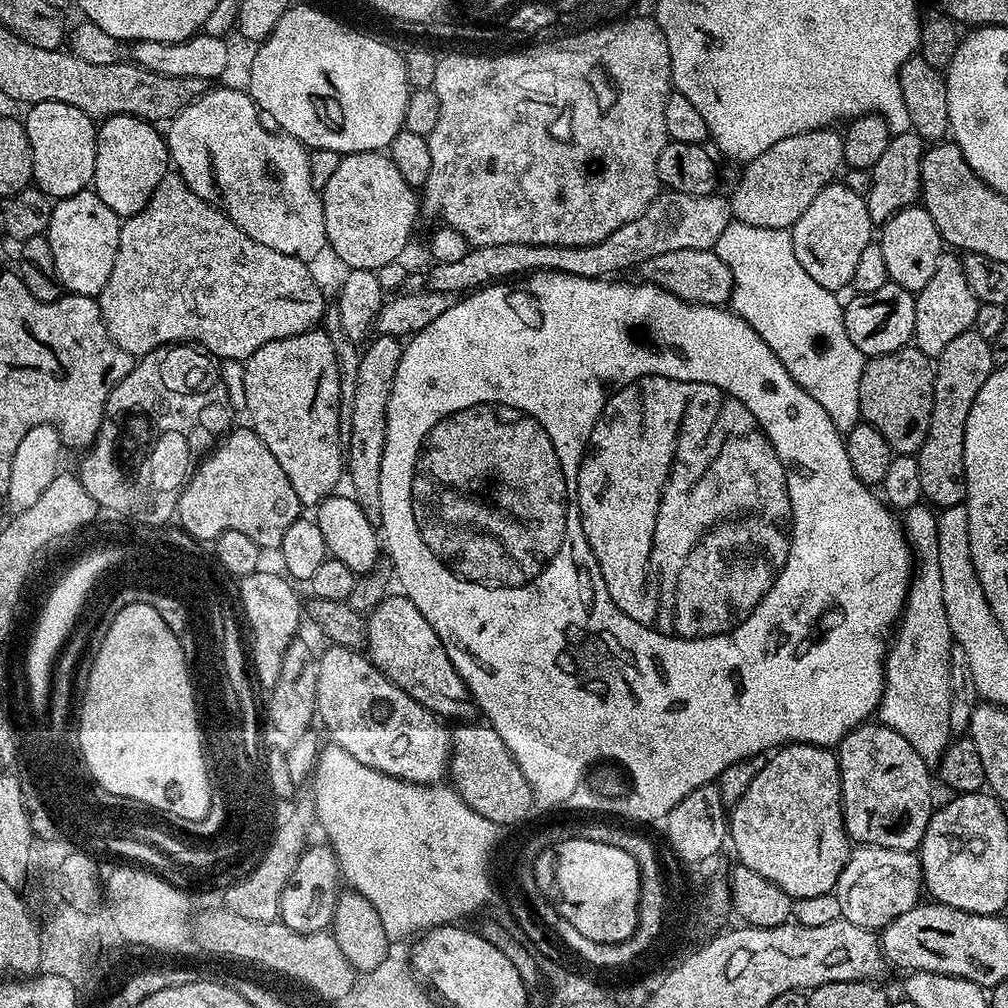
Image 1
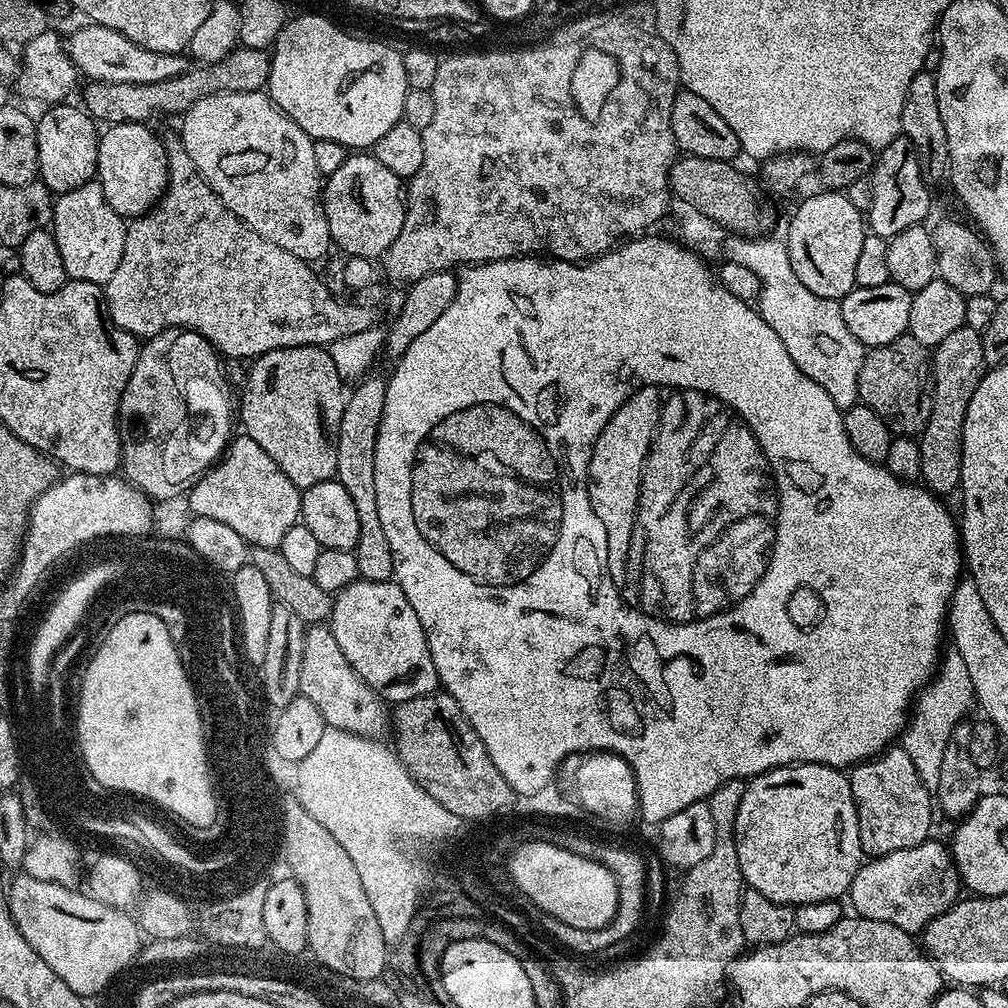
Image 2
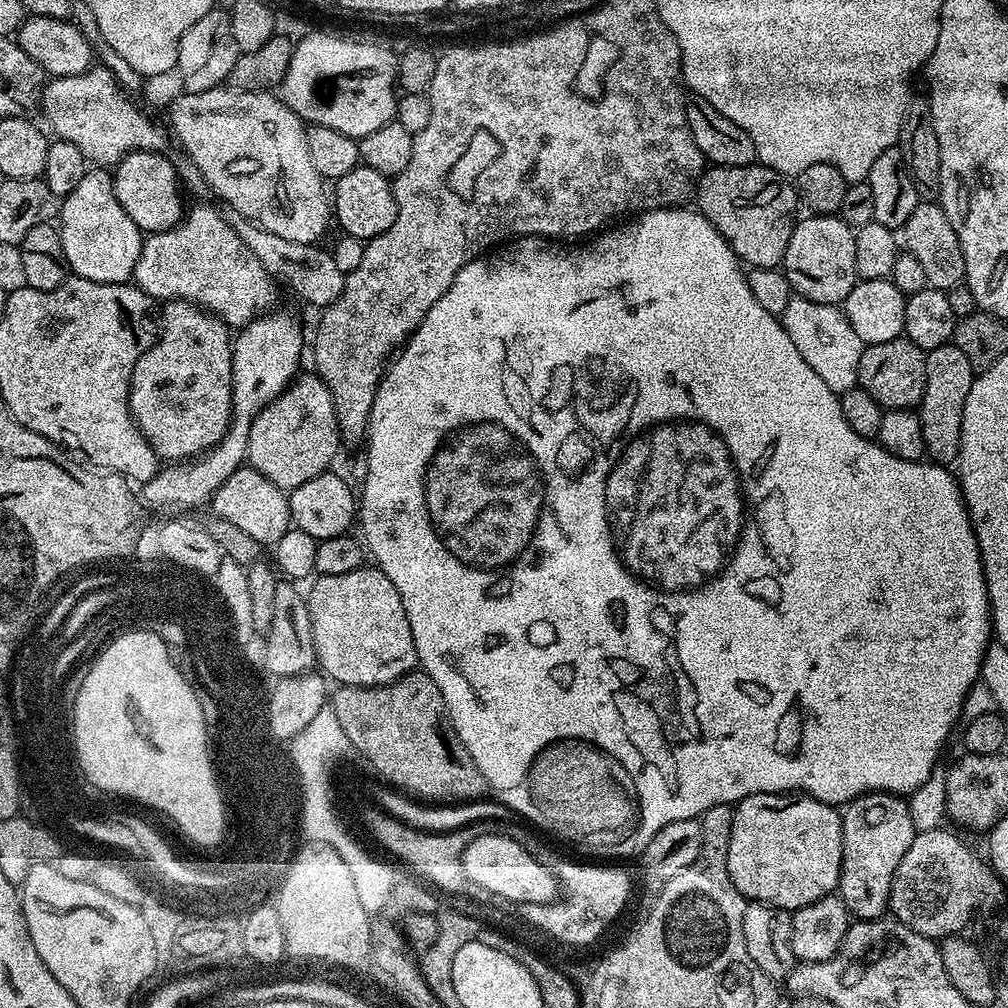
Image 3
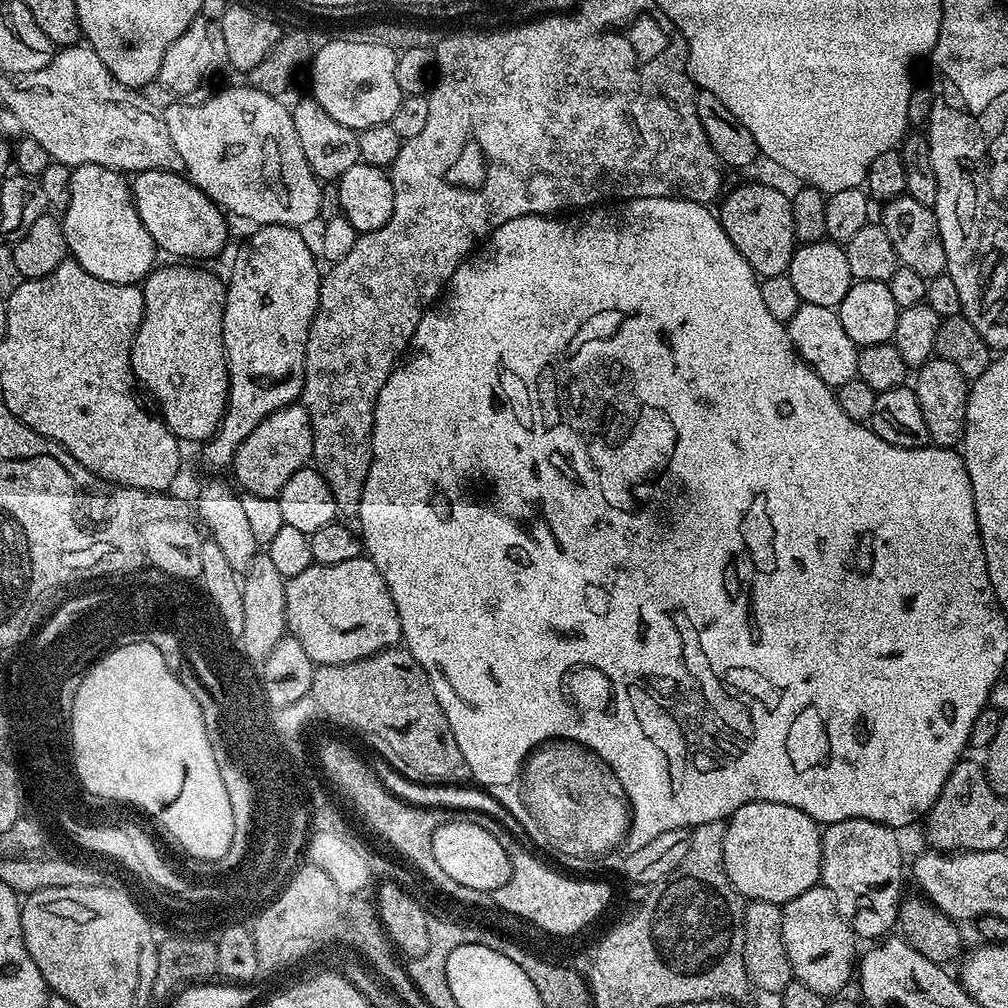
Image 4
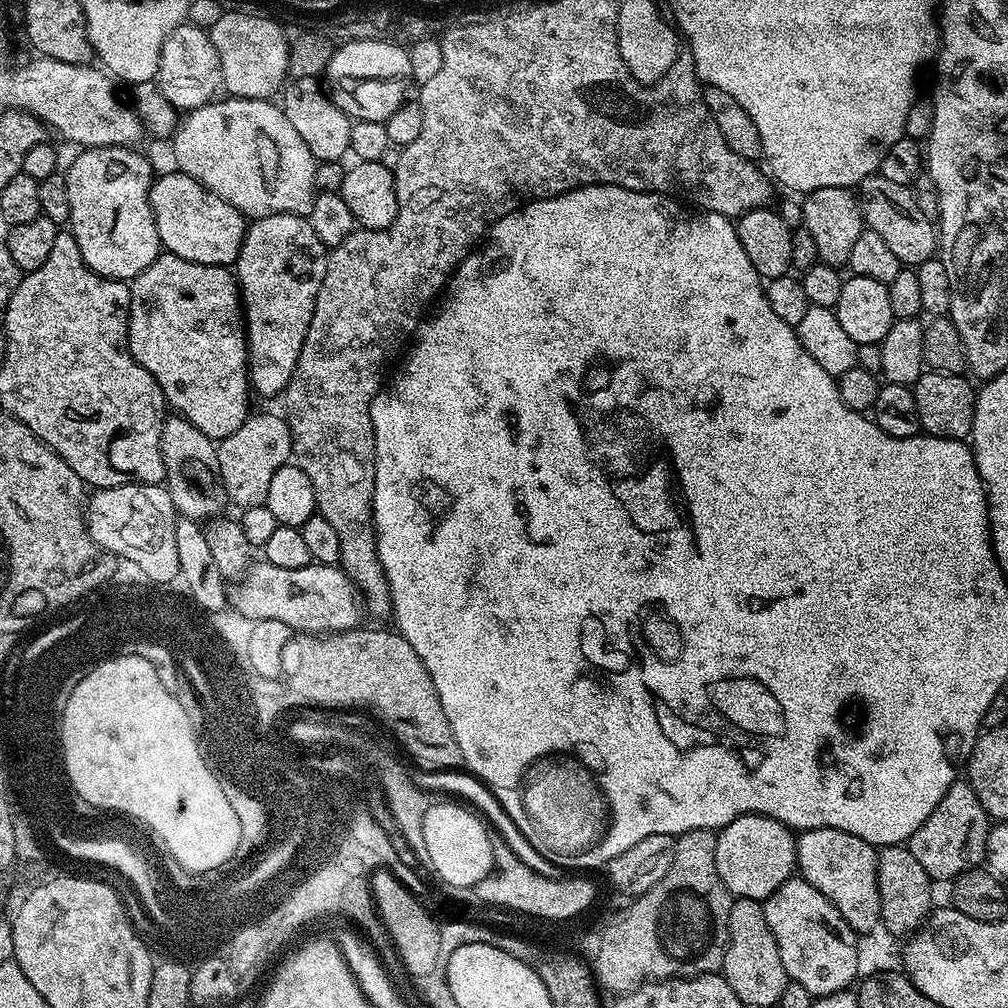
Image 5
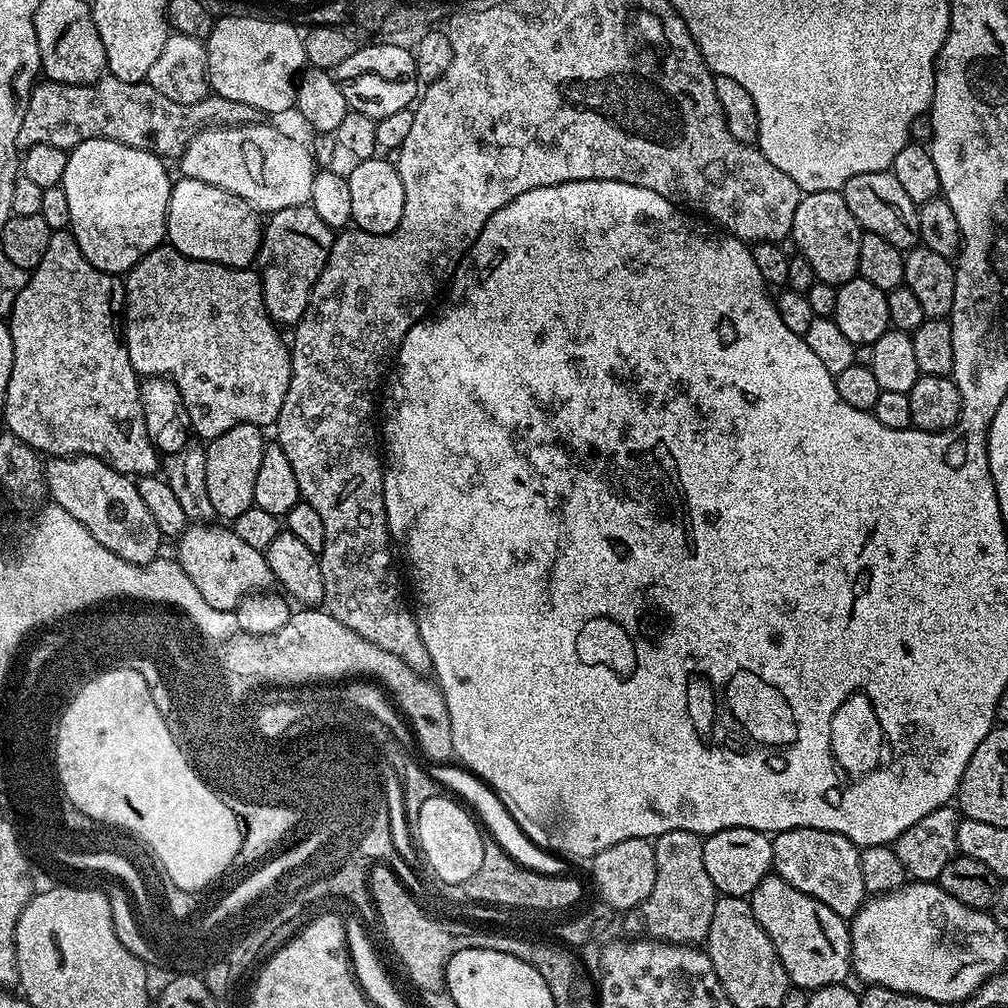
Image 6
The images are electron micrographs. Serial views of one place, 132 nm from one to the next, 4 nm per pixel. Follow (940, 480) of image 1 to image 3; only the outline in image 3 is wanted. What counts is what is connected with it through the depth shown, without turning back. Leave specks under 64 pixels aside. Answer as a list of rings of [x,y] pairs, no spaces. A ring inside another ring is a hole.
[[[951,342],[938,346],[926,353],[926,390],[918,405],[922,422],[922,438],[924,451],[929,461],[945,466],[951,465],[960,455],[960,439],[962,438],[962,410],[966,410],[966,394],[970,394],[970,386],[974,379],[974,370]]]

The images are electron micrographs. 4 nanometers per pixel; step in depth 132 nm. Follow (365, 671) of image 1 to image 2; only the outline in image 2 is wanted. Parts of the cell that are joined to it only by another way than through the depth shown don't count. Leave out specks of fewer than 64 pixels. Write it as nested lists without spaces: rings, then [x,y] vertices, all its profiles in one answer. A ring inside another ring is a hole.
[[[312,626],[305,631],[306,650],[302,654],[302,674],[300,675],[300,695],[314,706],[318,706],[318,714],[322,714],[328,728],[341,728],[343,732],[353,732],[355,736],[380,738],[390,728],[390,712],[385,701],[346,662],[346,654],[338,650],[338,642],[334,642],[331,627]]]

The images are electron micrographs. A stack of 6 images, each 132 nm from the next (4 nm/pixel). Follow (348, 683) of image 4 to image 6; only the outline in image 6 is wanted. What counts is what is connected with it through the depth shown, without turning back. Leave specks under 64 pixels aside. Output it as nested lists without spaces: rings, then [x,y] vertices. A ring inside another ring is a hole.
[[[312,606],[301,607],[299,611],[300,616],[289,615],[286,626],[276,632],[275,639],[316,640],[316,644],[280,644],[275,648],[272,642],[265,643],[268,645],[265,646],[260,660],[264,663],[263,671],[267,673],[272,685],[301,686],[309,682],[348,682],[360,668],[364,675],[361,677],[371,677],[386,689],[387,695],[406,721],[415,743],[420,743],[425,761],[448,762],[453,759],[454,734],[450,730],[450,710],[446,710],[446,698],[440,692],[440,685],[435,679],[414,671],[405,660],[398,658],[398,654],[390,654],[390,650],[382,650],[382,646],[366,642],[362,634],[352,634],[348,626],[342,626],[342,622],[338,622],[338,618],[327,614],[316,616],[317,609]]]

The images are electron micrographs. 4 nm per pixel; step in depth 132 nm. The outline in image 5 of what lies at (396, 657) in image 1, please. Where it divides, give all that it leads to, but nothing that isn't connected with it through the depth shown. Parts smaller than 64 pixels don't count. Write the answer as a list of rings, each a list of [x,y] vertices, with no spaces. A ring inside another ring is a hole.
[[[267,562],[253,563],[248,571],[231,585],[228,604],[237,613],[232,612],[245,621],[286,622],[286,626],[290,626],[296,634],[351,632],[362,624],[362,600],[356,591],[356,585],[344,573],[344,569],[335,564],[313,562],[298,570],[286,570],[283,566],[274,566]]]

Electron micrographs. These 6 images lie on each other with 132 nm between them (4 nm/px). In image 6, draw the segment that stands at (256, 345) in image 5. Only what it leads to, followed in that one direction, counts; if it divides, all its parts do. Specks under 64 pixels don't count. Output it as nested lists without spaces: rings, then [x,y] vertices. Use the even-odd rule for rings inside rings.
[[[309,203],[290,206],[267,217],[262,228],[258,275],[264,291],[264,305],[277,325],[295,326],[308,309],[312,288],[326,266],[333,239],[334,229],[318,218]]]

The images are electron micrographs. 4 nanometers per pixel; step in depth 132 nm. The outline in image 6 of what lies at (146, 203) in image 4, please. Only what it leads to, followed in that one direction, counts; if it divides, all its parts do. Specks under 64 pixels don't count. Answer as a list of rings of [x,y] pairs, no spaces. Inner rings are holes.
[[[180,178],[172,185],[168,203],[168,231],[166,240],[173,248],[195,260],[225,264],[227,268],[247,268],[259,257],[262,239],[262,216],[242,198],[210,186],[206,182]]]

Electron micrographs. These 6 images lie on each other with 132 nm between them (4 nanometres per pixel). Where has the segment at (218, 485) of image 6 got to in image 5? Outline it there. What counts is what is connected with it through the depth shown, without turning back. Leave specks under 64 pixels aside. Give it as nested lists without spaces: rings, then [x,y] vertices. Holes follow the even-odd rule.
[[[260,412],[257,414],[249,415],[249,418],[246,422],[242,422],[242,426],[238,426],[238,430],[234,430],[234,434],[230,434],[225,438],[225,440],[219,441],[218,447],[216,449],[218,454],[218,466],[220,467],[220,477],[224,483],[224,495],[229,501],[232,500],[237,504],[237,509],[243,510],[246,508],[253,508],[254,506],[264,506],[266,502],[266,494],[270,491],[270,481],[274,478],[274,474],[279,470],[282,465],[289,463],[292,460],[292,435],[288,429],[287,419],[283,415],[277,414],[275,416],[272,412]]]

